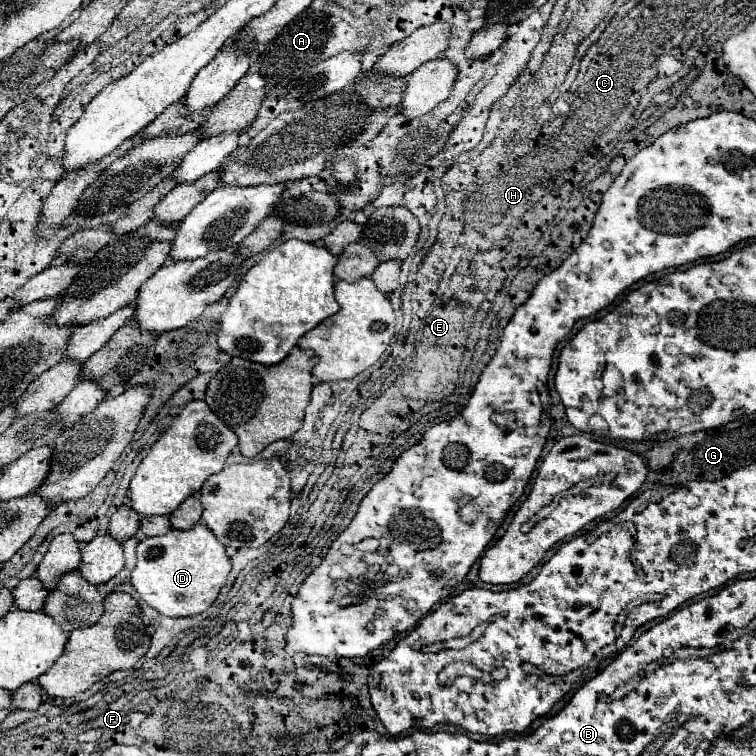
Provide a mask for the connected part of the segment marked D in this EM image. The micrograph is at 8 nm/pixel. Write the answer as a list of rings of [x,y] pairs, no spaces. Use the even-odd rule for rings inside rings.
[[[197,522],[191,530],[169,530],[159,538],[145,538],[137,546],[137,566],[131,574],[131,584],[139,596],[163,616],[195,616],[207,610],[225,586],[231,572],[231,560],[225,546],[213,532]]]

